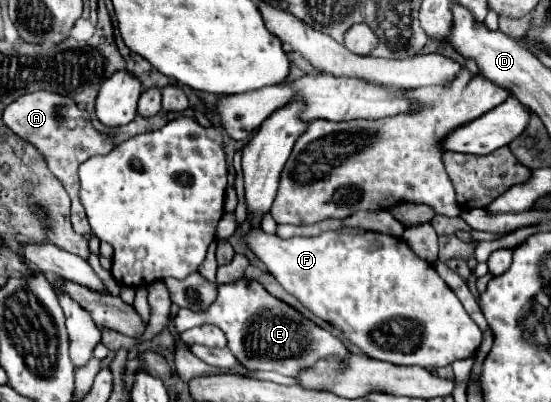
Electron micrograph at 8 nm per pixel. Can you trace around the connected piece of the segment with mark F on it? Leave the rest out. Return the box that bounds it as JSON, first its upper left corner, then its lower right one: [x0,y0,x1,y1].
[246,229,482,371]

